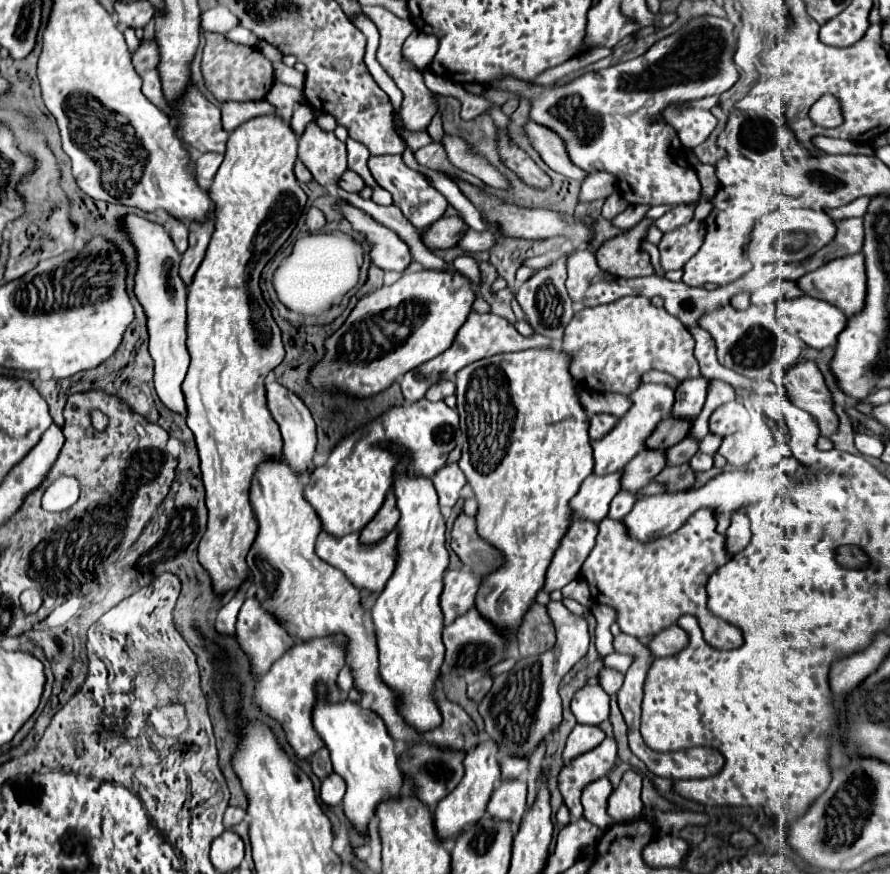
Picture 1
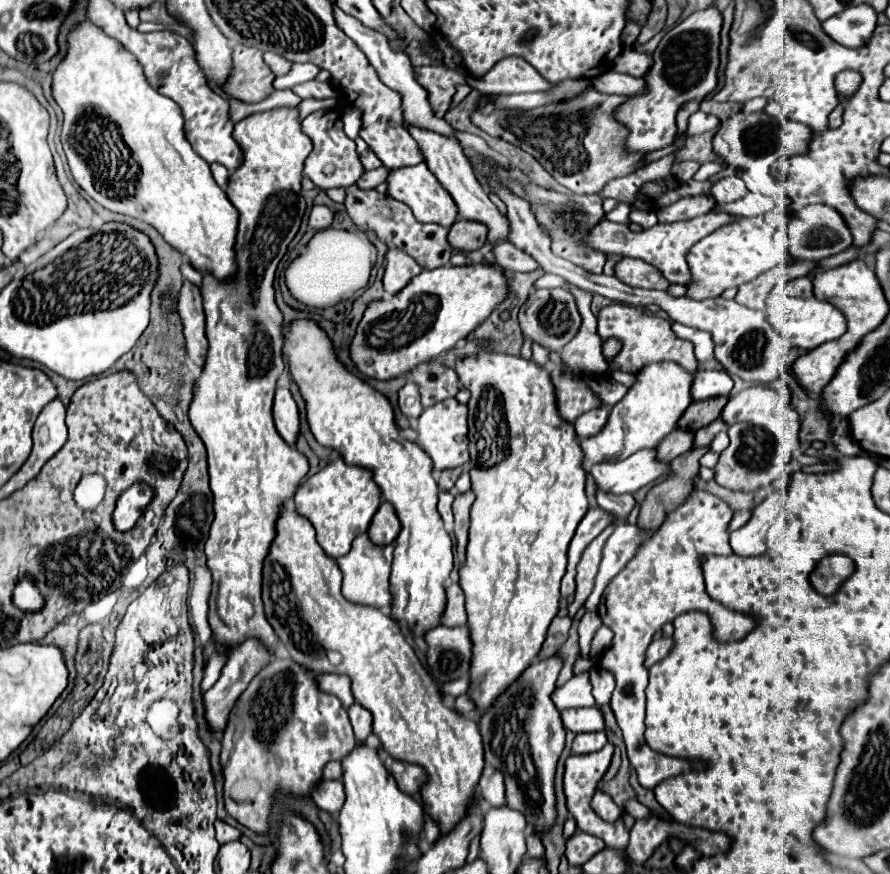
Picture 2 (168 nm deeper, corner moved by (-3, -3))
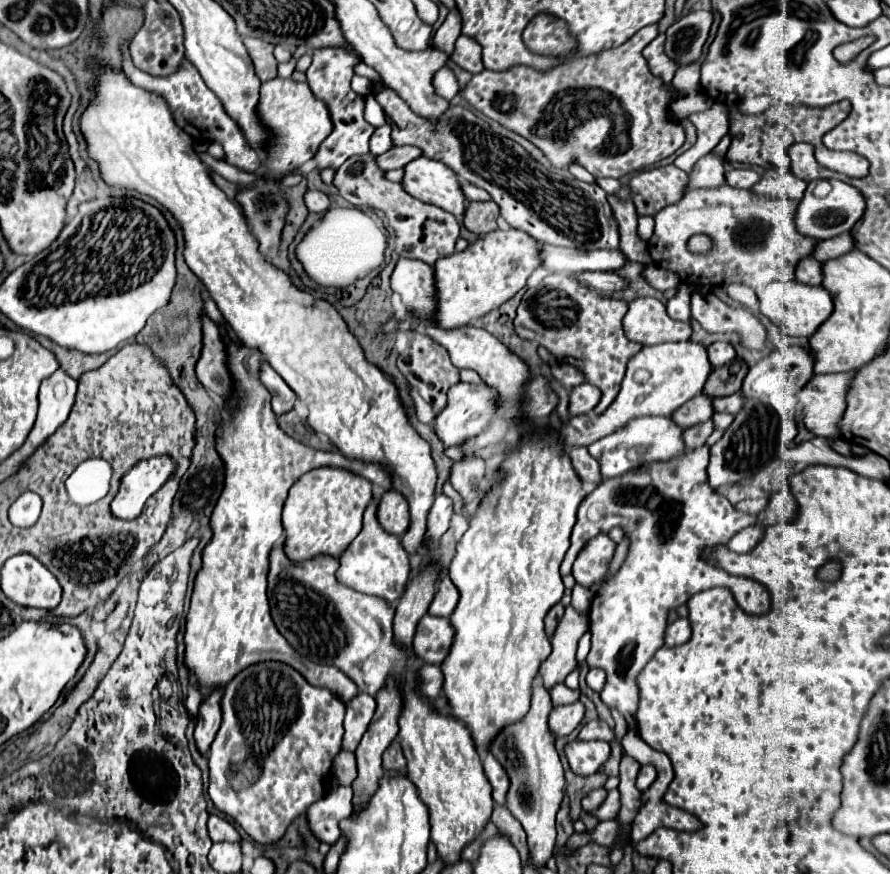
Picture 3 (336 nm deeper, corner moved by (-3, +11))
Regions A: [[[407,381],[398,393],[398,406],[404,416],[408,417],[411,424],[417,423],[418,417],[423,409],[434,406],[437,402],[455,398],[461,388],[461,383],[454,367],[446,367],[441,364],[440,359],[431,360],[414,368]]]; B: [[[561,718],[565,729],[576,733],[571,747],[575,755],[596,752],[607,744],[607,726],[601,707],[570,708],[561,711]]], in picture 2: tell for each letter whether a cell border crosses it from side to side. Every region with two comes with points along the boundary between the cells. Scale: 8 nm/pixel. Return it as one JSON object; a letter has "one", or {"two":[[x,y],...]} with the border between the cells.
{"A":{"two":[[410,381],[418,385],[420,404],[423,408]]},"B":{"two":[[604,731],[587,731],[576,734]]}}

